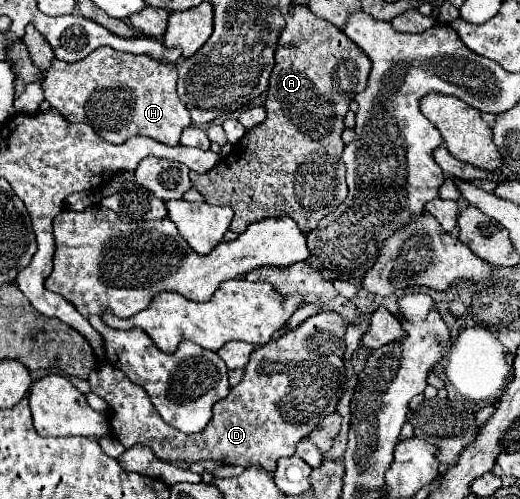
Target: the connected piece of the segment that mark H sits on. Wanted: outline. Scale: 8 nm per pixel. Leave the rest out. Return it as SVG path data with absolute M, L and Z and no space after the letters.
M97 48L87 58L79 62L61 62L53 60L51 68L45 72L43 92L45 100L63 114L69 122L85 122L111 144L123 144L131 136L149 136L167 146L177 146L183 128L191 124L187 108L181 104L177 96L177 68L169 62L153 60L149 56L135 56L127 52L117 52L113 48Z

